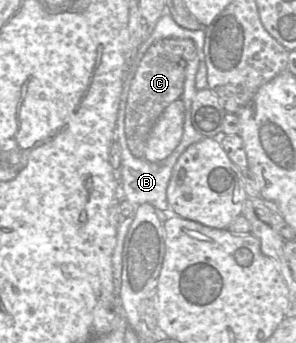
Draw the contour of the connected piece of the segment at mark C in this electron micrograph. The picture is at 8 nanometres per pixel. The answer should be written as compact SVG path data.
M165 38L153 43L142 58L133 79L127 100L125 116L125 133L128 146L134 156L145 158L145 148L151 130L165 108L176 99L181 99L185 82L187 63L198 58L195 43L188 38Z

